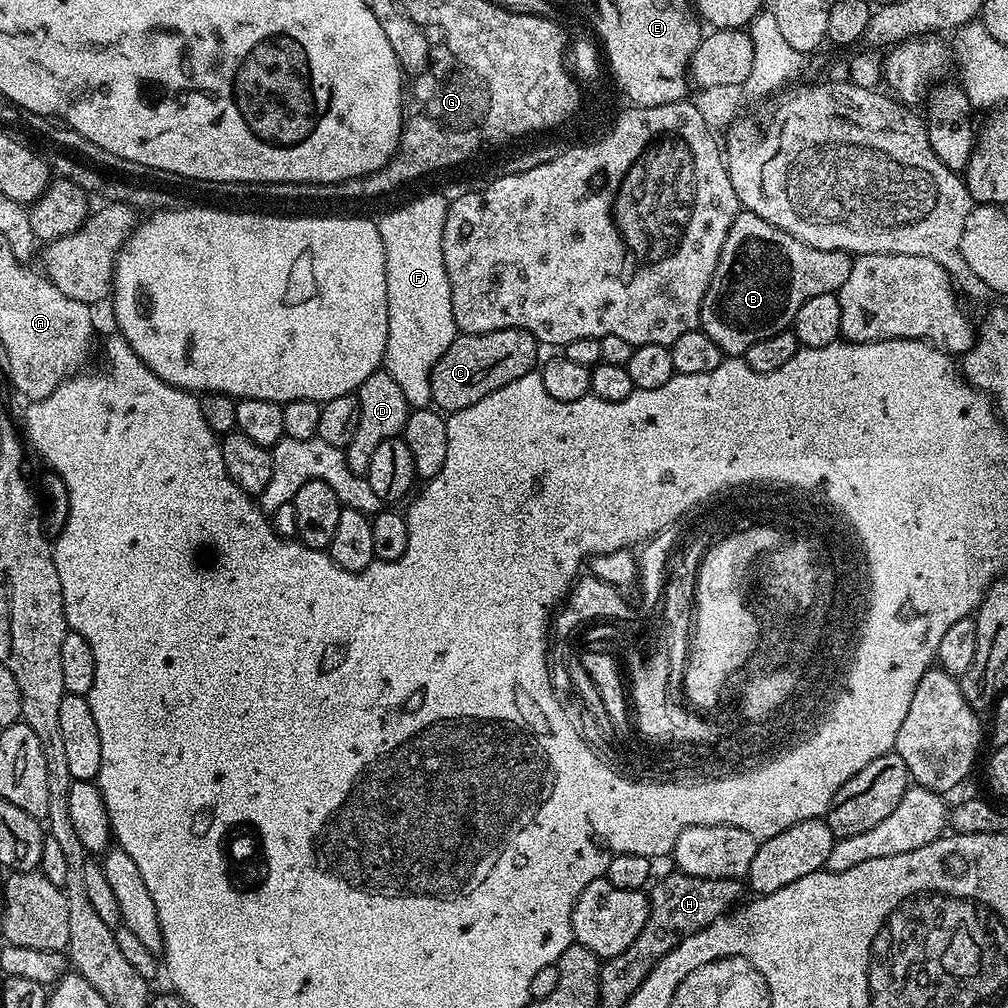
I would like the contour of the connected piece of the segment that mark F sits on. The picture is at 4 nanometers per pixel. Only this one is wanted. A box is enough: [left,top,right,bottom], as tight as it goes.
[378,192,458,410]

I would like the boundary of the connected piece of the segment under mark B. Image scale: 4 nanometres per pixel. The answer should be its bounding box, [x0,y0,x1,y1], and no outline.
[699,211,852,357]

